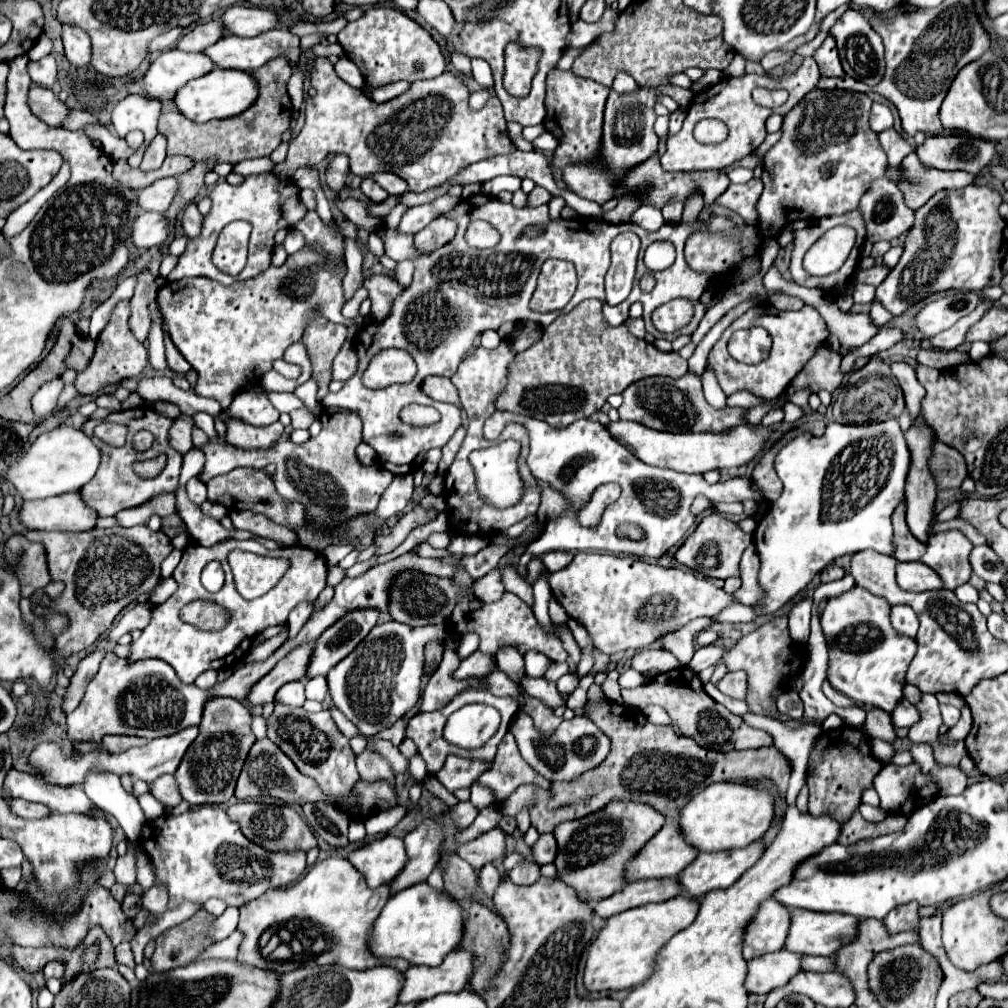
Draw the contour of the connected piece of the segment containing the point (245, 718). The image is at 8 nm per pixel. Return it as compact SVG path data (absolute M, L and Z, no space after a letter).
M212 698L204 706L200 734L194 744L190 744L190 750L186 750L186 758L182 758L174 774L182 800L186 800L190 806L202 806L224 804L234 796L234 786L244 758L256 740L250 730L250 718L250 710L234 698Z

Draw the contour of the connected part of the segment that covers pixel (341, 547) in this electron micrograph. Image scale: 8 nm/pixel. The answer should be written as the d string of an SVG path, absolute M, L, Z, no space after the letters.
M334 544L324 550L324 558L328 560L328 564L338 564L352 550L354 550L352 544Z

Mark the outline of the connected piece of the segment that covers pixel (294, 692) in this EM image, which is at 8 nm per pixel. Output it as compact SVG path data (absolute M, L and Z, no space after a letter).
M288 682L276 692L276 700L288 706L302 706L304 704L304 682Z

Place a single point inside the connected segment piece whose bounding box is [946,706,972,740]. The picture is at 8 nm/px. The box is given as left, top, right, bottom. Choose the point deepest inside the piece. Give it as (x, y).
(960, 731)

